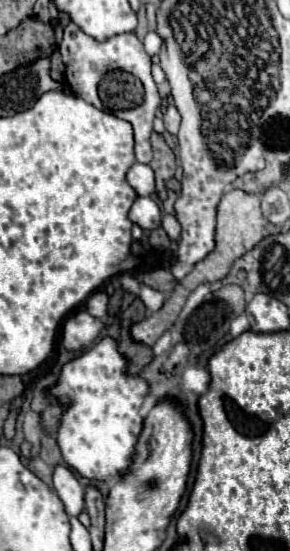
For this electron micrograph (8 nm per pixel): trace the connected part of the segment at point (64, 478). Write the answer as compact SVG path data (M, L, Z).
M55 467L53 473L53 487L63 501L65 513L69 517L79 517L83 511L83 491L79 481L75 479L73 471L67 467Z

